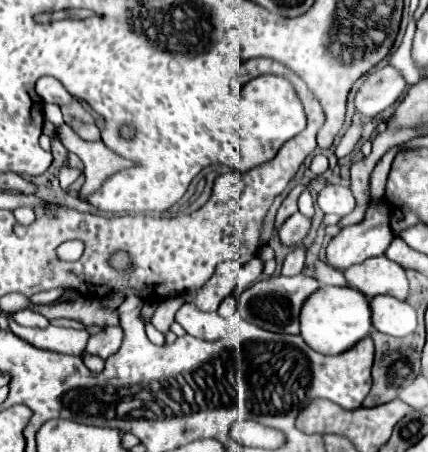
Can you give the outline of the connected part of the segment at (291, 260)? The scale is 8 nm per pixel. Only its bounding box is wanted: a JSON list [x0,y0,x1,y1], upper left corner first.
[282,247,306,277]

